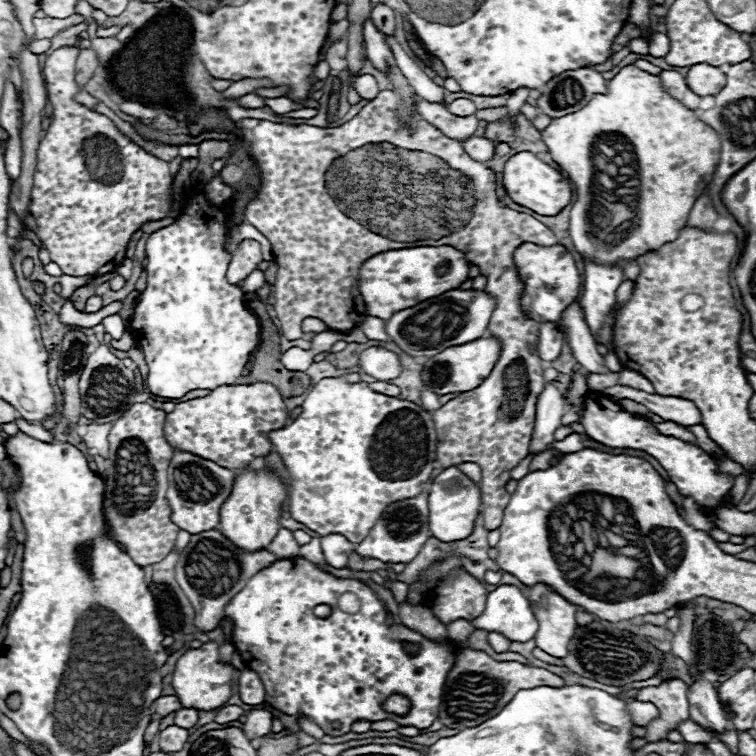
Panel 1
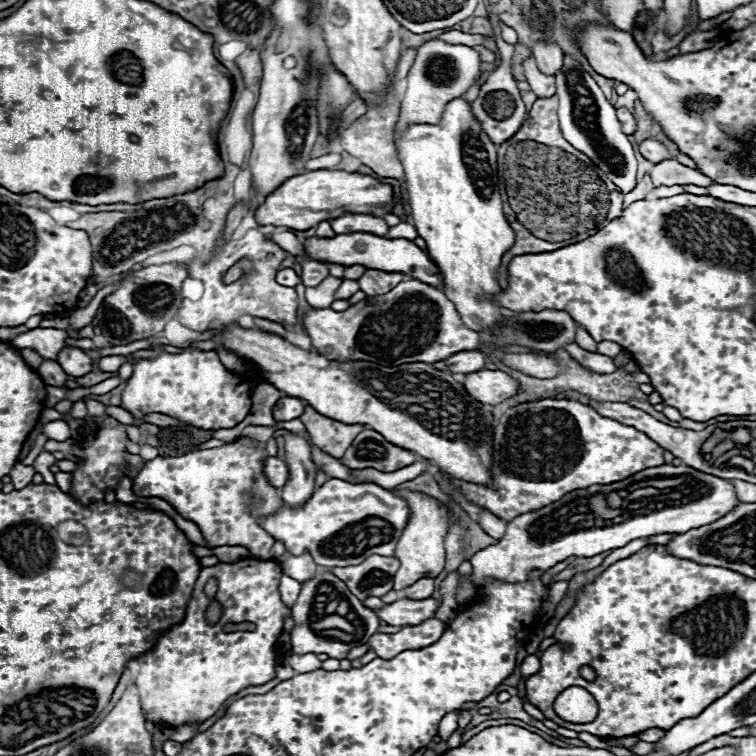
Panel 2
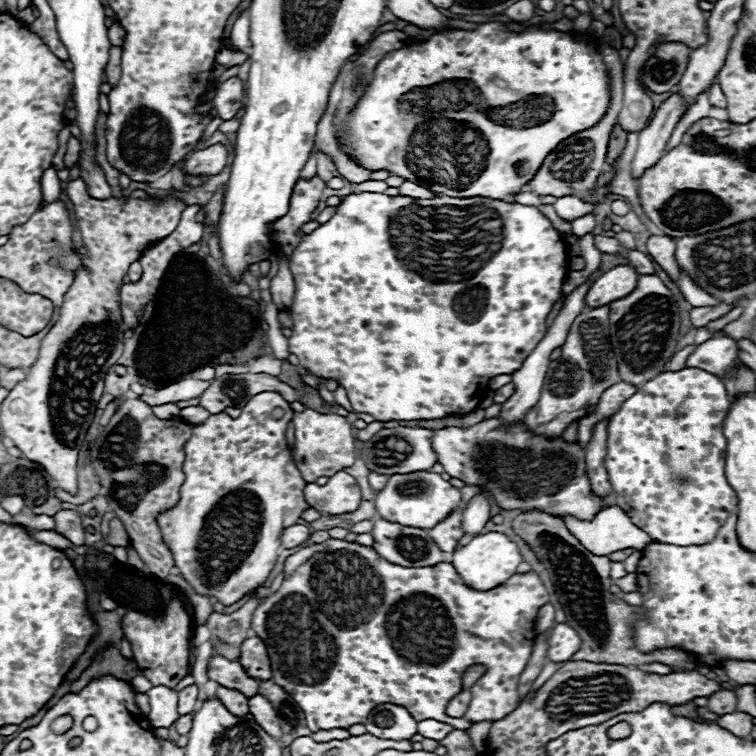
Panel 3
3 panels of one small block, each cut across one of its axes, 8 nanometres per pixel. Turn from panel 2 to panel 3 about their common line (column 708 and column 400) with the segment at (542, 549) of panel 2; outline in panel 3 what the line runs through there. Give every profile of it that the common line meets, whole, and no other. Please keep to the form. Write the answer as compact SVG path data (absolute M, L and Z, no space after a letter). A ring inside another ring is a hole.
M412 472L390 476L386 488L376 496L376 510L386 520L396 520L398 524L412 528L434 528L442 522L454 508L460 506L460 490L454 488L448 480L434 472Z

